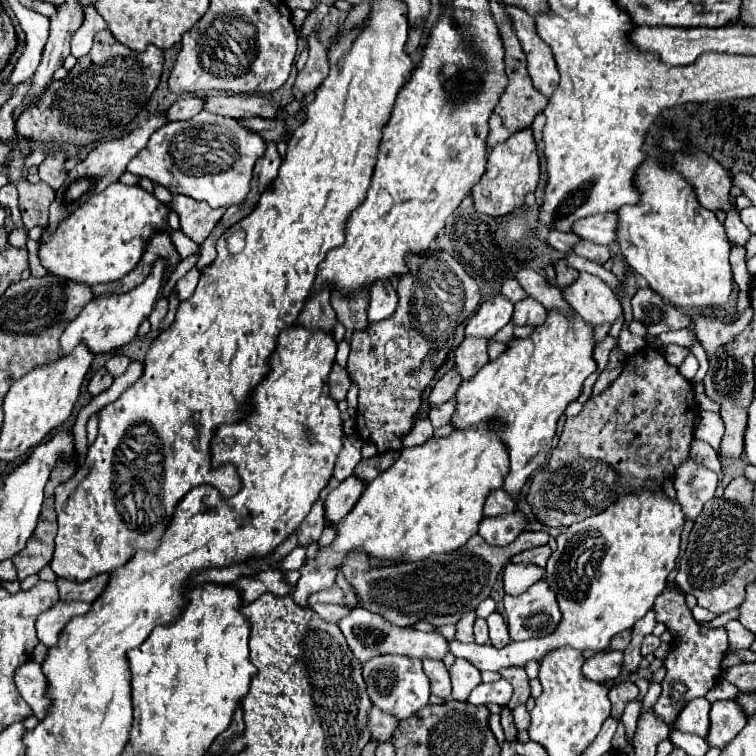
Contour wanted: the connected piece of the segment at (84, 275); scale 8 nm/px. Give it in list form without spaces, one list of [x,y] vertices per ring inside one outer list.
[[[115,182],[85,200],[81,208],[59,224],[55,234],[49,234],[47,230],[43,232],[39,248],[41,264],[55,276],[89,286],[121,280],[141,262],[147,242],[169,228],[169,212],[167,204],[139,184],[127,186]]]

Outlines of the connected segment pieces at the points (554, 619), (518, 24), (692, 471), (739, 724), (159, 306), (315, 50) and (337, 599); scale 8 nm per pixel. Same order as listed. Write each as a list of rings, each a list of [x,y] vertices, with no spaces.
[[[545,580],[533,584],[521,596],[503,598],[505,612],[509,616],[509,636],[513,642],[543,636],[543,632],[553,632],[561,620],[555,594]]]
[[[507,6],[507,12],[513,18],[513,26],[517,32],[517,38],[527,54],[527,70],[533,80],[533,86],[543,94],[551,96],[553,90],[557,88],[557,66],[553,60],[553,54],[549,52],[549,46],[537,36],[535,32],[535,20],[521,12],[521,8]]]
[[[691,458],[679,466],[673,486],[677,490],[677,502],[681,504],[687,520],[695,520],[701,514],[703,504],[715,498],[717,482],[719,478],[715,472],[693,462]]]
[[[719,700],[711,706],[711,730],[707,736],[709,746],[723,748],[731,742],[739,730],[747,724],[745,716],[741,716],[741,708],[737,708],[735,700]]]
[[[162,297],[158,299],[155,304],[153,312],[150,314],[148,320],[151,324],[151,330],[157,331],[161,328],[162,321],[168,312],[168,299]]]
[[[315,26],[313,34],[309,36],[309,60],[305,64],[305,68],[297,74],[295,80],[295,88],[305,96],[309,92],[313,92],[327,76],[329,72],[329,64],[327,64],[327,48],[323,48],[317,40],[317,32],[321,30],[321,26]]]
[[[331,588],[331,590],[323,590],[323,592],[319,592],[319,594],[311,594],[311,596],[309,596],[309,606],[317,604],[317,602],[329,602],[329,604],[345,604],[343,590],[339,590],[339,588]]]

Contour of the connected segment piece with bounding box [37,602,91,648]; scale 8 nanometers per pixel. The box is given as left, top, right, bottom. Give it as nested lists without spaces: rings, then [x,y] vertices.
[[[57,602],[49,610],[45,610],[37,618],[37,638],[39,638],[39,642],[43,642],[47,648],[55,646],[61,628],[65,628],[65,624],[73,616],[81,616],[81,614],[89,612],[89,608],[91,606],[85,604],[85,602]]]

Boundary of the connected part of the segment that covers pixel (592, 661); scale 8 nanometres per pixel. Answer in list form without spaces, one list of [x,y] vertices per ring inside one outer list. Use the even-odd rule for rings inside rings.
[[[621,650],[599,652],[583,664],[583,674],[589,680],[603,682],[605,678],[617,678],[621,674],[621,666],[623,666],[623,652]]]

